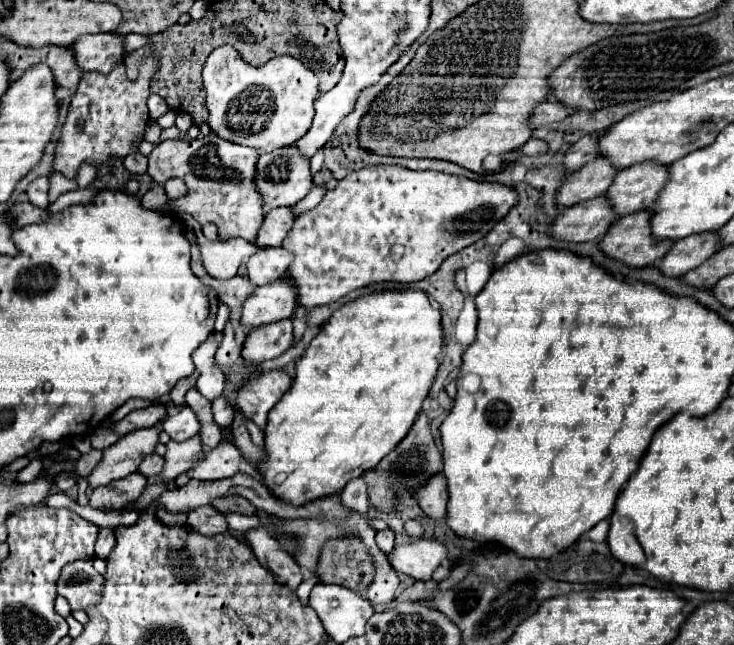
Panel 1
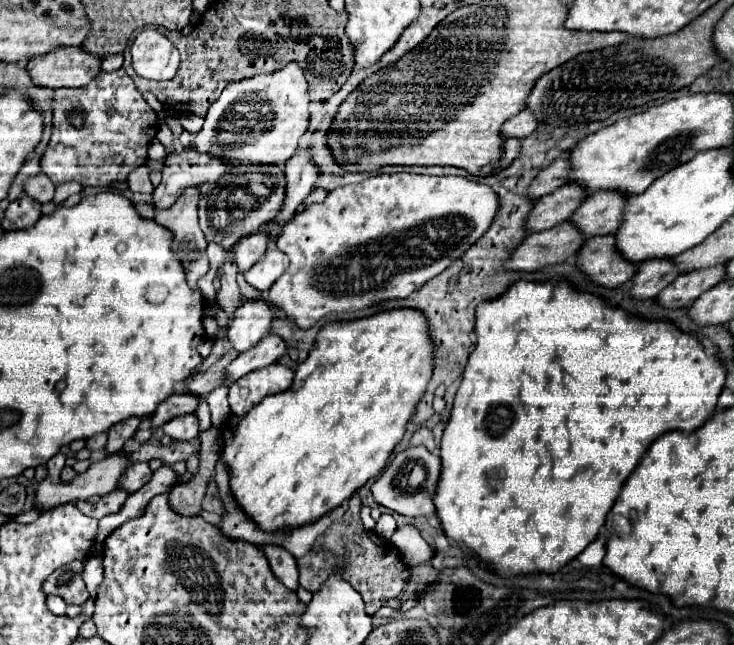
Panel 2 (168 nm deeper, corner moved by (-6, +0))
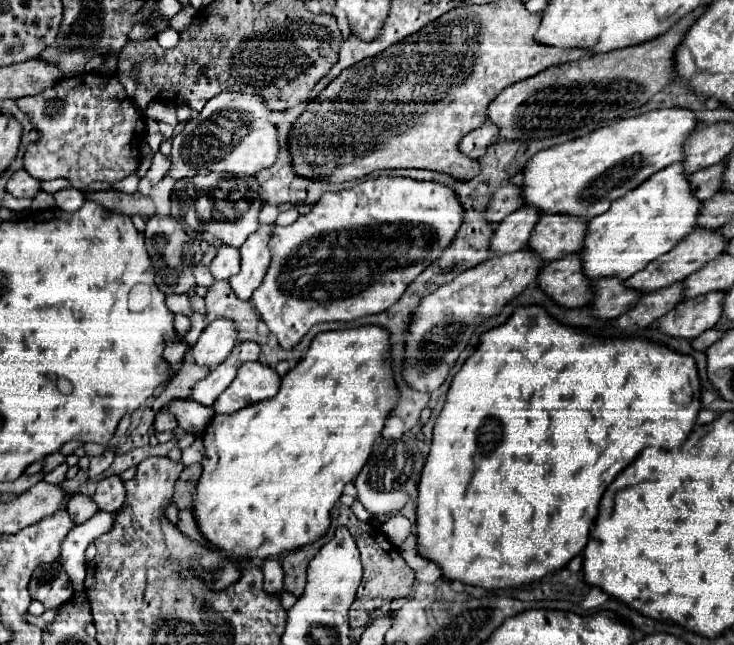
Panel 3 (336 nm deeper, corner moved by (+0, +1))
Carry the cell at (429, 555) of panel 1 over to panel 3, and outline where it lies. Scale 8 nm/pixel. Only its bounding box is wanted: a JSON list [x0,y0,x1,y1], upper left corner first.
[380,514,412,546]

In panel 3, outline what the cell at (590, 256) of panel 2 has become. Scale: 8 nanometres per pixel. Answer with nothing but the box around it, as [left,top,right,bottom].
[538,254,590,308]

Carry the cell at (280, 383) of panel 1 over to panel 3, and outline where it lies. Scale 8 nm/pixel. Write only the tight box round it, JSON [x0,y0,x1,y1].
[212,362,280,414]

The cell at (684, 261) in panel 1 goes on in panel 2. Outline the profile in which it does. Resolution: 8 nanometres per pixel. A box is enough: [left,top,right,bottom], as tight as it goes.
[632,257,682,299]

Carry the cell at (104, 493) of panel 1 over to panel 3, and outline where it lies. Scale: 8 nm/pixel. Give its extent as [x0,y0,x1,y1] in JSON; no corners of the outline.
[66,494,98,524]

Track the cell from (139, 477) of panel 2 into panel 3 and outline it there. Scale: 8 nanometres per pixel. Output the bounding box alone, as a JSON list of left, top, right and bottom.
[92,476,124,512]

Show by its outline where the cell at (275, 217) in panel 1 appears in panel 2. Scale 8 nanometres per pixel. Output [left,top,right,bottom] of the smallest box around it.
[236,233,270,271]

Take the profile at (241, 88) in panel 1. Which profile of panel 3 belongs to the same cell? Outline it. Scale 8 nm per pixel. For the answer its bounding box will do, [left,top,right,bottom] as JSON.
[170,92,278,180]

